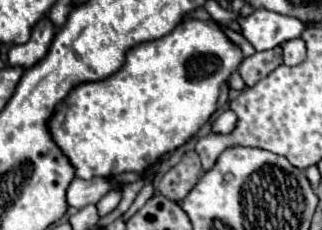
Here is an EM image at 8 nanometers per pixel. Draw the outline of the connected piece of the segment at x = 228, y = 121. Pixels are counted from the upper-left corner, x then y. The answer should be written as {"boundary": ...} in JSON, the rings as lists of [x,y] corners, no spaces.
{"boundary":[[[227,109],[212,123],[212,131],[220,134],[229,134],[237,124],[237,116],[234,111]]]}

